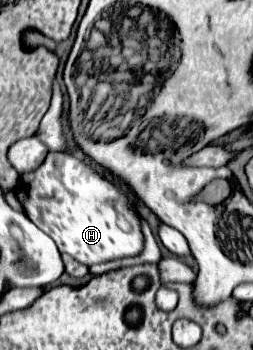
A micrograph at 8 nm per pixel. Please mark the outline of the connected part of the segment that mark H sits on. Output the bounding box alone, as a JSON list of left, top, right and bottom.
[16,152,144,266]

